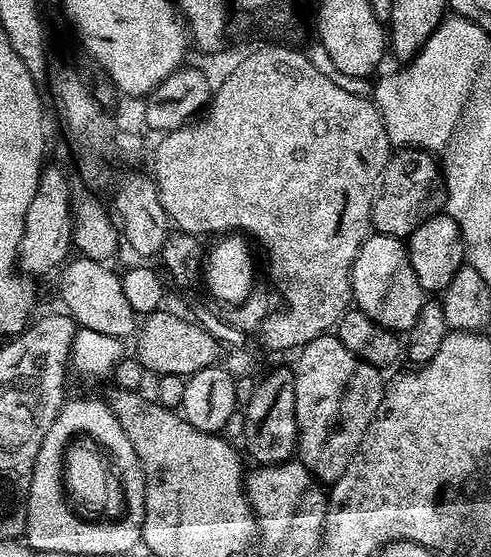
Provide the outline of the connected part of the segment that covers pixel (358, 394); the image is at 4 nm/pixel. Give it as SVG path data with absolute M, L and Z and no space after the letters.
M322 333L311 337L298 352L299 360L293 363L295 373L295 413L297 415L297 444L298 462L304 463L311 474L319 480L320 484L330 485L336 483L345 473L345 465L357 453L361 441L365 437L365 429L373 421L377 413L377 405L381 405L385 379L382 379L380 368L361 361L345 345L341 345L338 334Z

